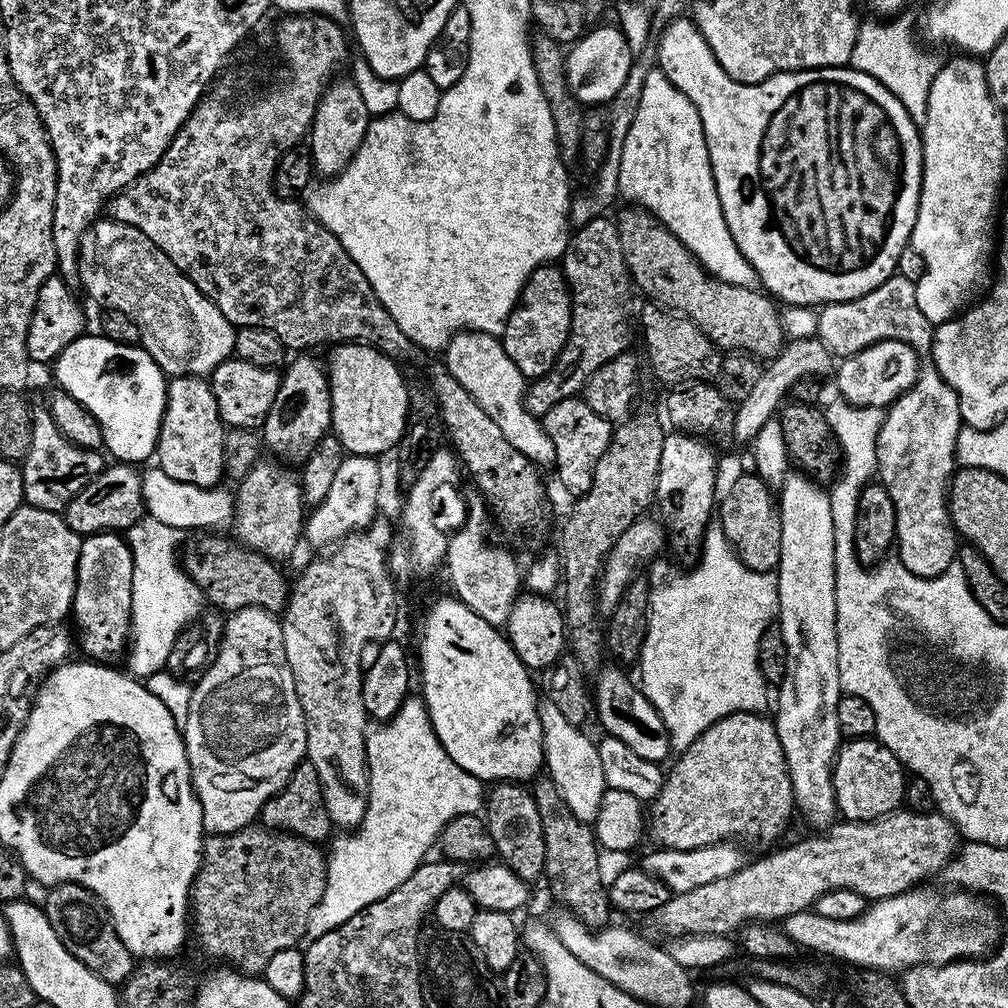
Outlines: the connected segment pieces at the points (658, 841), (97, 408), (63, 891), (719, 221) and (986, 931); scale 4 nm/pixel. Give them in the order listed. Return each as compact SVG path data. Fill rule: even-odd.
M735 712L726 718L722 718L718 722L714 722L714 726L710 726L698 738L694 738L694 742L690 742L690 746L682 753L679 753L671 761L672 769L667 769L664 785L662 790L656 796L656 799L651 801L650 808L652 814L646 820L646 828L652 832L653 845L661 848L673 848L674 850L690 850L691 848L701 848L707 844L719 844L728 842L735 838L740 840L757 840L760 844L772 844L784 832L784 827L788 824L788 819L791 818L792 812L794 816L794 801L792 798L792 783L790 782L790 774L786 766L786 754L782 750L782 742L778 738L778 730L775 723L771 719L767 720L767 715L758 712Z
M85 334L79 336L62 354L56 357L54 369L56 368L56 380L63 391L72 395L75 400L82 402L90 414L98 422L102 430L104 448L107 455L113 461L140 466L143 460L152 460L156 443L160 437L160 427L164 417L164 407L168 401L168 380L166 374L150 358L145 348L135 344L121 344L118 341L108 340L101 334Z
M54 884L47 889L47 892L48 897L42 900L42 907L50 926L54 926L54 934L58 934L62 946L66 946L66 950L70 950L70 954L74 954L74 958L78 958L82 966L98 974L98 978L102 978L113 986L123 985L132 973L134 957L130 950L126 950L126 942L118 938L118 930L112 925L112 919L105 910L104 903L91 890L80 884Z
M659 70L648 72L644 79L642 98L638 102L638 114L634 114L634 122L630 122L630 134L626 134L626 142L622 146L618 186L619 195L628 199L625 201L646 209L660 223L665 224L699 258L708 275L716 276L722 282L730 282L734 286L757 287L754 266L750 266L742 250L738 250L726 226L722 206L718 202L718 190L710 166L710 154L706 150L702 118L694 102L690 102L690 98L686 98L686 94L675 88L670 78L666 78L666 74L662 74Z
M916 886L909 891L898 893L896 896L886 897L884 900L877 900L869 903L861 916L854 917L853 920L835 920L834 918L826 918L821 912L809 910L799 912L798 914L790 914L782 921L783 932L796 944L797 949L808 952L821 952L824 956L833 956L836 960L845 960L848 964L856 964L860 968L875 968L889 974L899 973L901 970L915 968L917 964L950 964L954 960L974 960L977 958L987 958L996 951L1001 939L1000 933L1000 915L1001 909L987 895L969 892L967 890L952 890L949 896L943 896L940 892L935 892L927 886Z

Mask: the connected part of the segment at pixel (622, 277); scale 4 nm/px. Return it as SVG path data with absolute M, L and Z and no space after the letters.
M607 215L595 216L589 224L581 224L571 233L568 248L562 257L564 278L568 281L568 289L572 291L572 325L566 346L562 354L558 354L556 365L545 376L531 381L526 388L526 399L530 414L542 418L551 408L558 406L571 396L580 396L584 391L590 374L598 370L598 366L606 366L618 354L629 351L628 344L628 288L630 277L626 258L622 250L620 236L616 233L616 221Z

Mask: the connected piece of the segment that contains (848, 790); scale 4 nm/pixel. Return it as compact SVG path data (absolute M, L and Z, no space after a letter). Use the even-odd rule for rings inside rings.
M875 738L841 743L832 763L832 785L837 813L845 821L882 819L904 804L906 769L885 744Z

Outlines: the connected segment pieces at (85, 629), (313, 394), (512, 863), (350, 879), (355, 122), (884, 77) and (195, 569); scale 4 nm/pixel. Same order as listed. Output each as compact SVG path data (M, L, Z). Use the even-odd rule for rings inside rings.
M95 532L83 537L78 550L77 582L70 620L76 623L74 636L85 657L112 662L130 644L132 631L132 587L134 558L127 539L119 532Z
M300 354L292 365L283 369L278 386L278 394L274 394L274 402L270 406L270 414L266 414L262 425L262 444L268 448L277 461L288 466L303 465L304 459L318 446L323 436L329 435L332 426L332 399L330 398L330 382L327 367L316 357L316 354Z
M496 782L488 792L488 809L482 812L490 838L496 844L496 856L518 878L535 882L543 877L546 841L542 834L542 820L533 793L520 782Z
M409 694L404 697L402 706L390 719L377 723L367 729L364 737L364 749L368 755L368 805L359 828L340 834L331 841L332 853L326 856L326 886L318 906L310 914L304 940L311 942L322 938L330 930L342 926L354 914L366 906L386 898L390 890L402 886L418 865L425 863L428 851L433 851L439 841L440 831L454 818L462 814L477 815L478 808L468 804L464 797L464 788L481 787L482 781L470 775L442 746L434 726L430 722L428 708L419 695Z
M336 78L324 89L324 97L318 102L316 113L310 129L310 151L312 161L319 175L331 178L341 172L354 158L358 146L362 146L362 138L366 138L368 121L366 102L362 102L362 94L351 78Z
M904 12L889 20L861 23L849 65L862 73L870 74L880 84L887 86L902 102L911 120L917 127L922 128L926 120L929 88L935 76L936 64L922 54L914 42L914 34L911 31L914 20L908 14L910 13Z
M200 534L193 544L185 543L182 548L182 567L188 577L199 586L204 594L205 601L216 608L225 608L225 613L231 614L243 608L264 608L273 614L283 613L288 606L290 595L289 581L284 581L284 576L279 572L273 561L267 560L262 554L252 552L233 542L224 534Z

